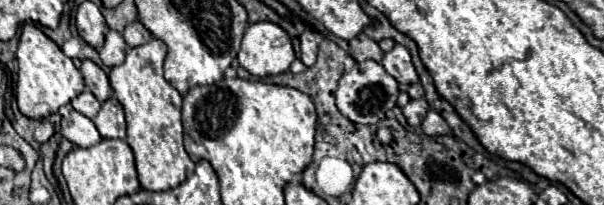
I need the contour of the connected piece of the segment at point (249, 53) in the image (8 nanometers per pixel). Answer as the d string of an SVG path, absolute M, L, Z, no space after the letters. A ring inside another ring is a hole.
M272 22L250 24L242 38L238 62L252 76L266 78L282 74L294 60L290 36Z

